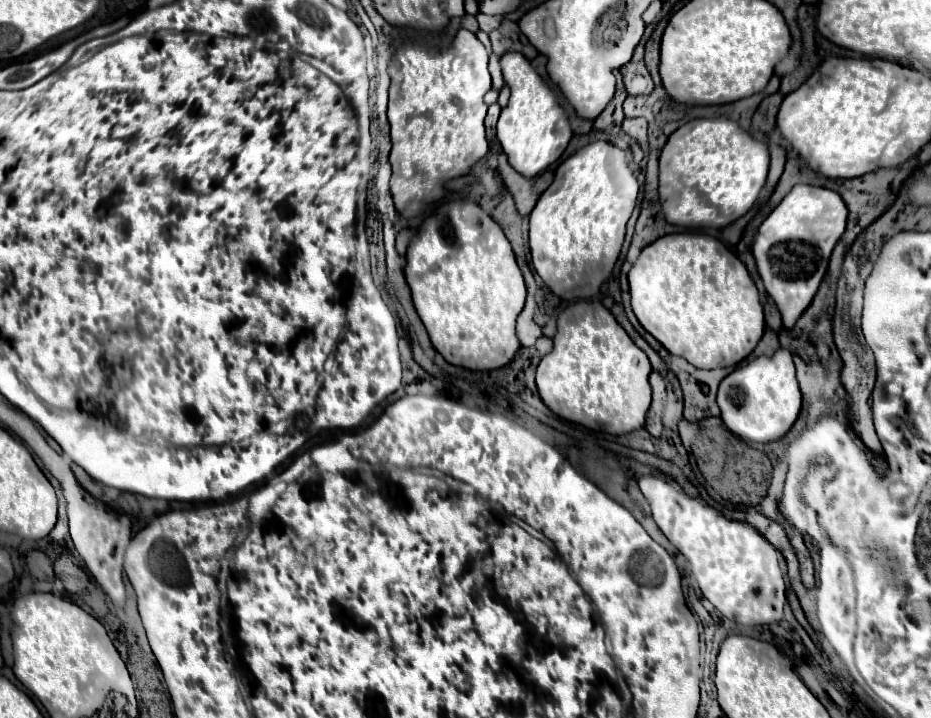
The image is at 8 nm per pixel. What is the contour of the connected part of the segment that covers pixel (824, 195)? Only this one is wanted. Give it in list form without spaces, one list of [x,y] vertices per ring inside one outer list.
[[[795,185],[791,193],[761,223],[751,251],[763,285],[779,307],[783,325],[787,329],[793,327],[793,323],[815,297],[827,271],[831,251],[845,233],[845,223],[847,207],[843,199],[831,189],[811,185]]]

